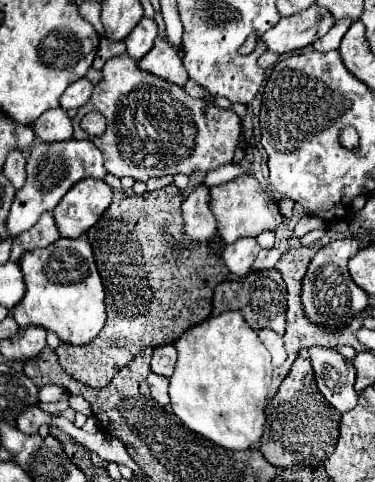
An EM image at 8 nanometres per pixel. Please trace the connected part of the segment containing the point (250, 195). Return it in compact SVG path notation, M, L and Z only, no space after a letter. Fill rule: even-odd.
M245 173L229 183L211 187L211 209L217 217L217 233L221 235L221 239L229 245L241 237L257 237L259 233L267 231L267 229L277 229L277 225L283 221L281 213L279 213L279 205L267 195L267 191L263 191L263 187L259 185L259 181Z

